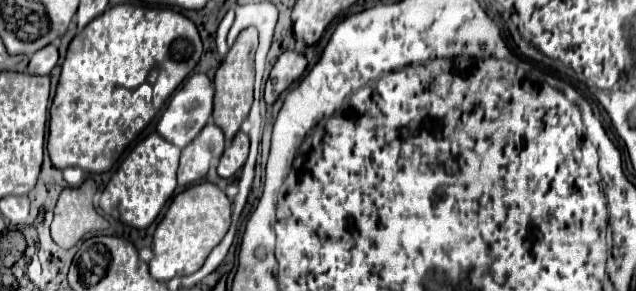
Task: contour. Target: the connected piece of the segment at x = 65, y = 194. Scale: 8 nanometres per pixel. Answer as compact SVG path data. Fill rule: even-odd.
M84 180L76 188L64 188L54 208L52 240L60 248L72 248L84 234L108 228L108 220L102 218L92 204L96 182Z

